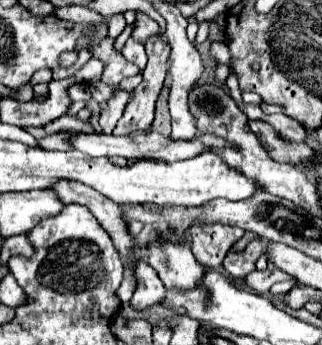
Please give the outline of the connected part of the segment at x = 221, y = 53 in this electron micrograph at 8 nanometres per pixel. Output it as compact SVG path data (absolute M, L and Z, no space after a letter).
M211 43L211 55L215 57L215 61L221 61L221 63L231 63L231 59L229 59L229 49L227 49L227 45L225 43Z

